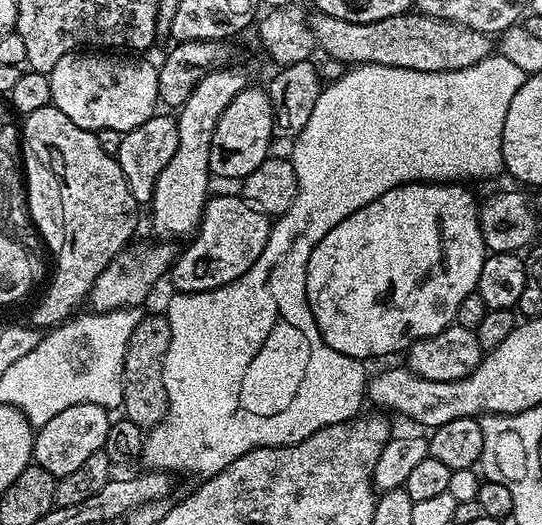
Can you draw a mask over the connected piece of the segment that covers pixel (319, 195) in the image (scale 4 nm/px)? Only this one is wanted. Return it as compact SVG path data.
M493 55L474 63L470 67L462 67L454 71L431 73L430 71L410 71L402 67L386 67L385 65L357 65L349 68L336 81L327 82L318 95L318 103L314 103L314 111L310 111L310 119L306 119L306 127L302 127L300 134L291 142L292 153L290 160L296 178L298 191L294 203L290 203L288 210L281 217L272 221L272 230L268 236L266 247L262 255L258 255L258 263L246 271L231 285L223 285L210 291L201 293L173 292L168 301L166 316L170 327L169 350L166 351L165 365L162 378L165 379L168 412L166 423L156 425L147 430L144 439L142 461L149 470L167 471L173 475L179 473L201 473L201 478L207 479L218 471L222 471L234 459L246 455L262 447L275 445L293 445L295 441L306 439L314 435L314 431L322 431L328 425L337 425L343 421L351 421L361 412L360 404L366 401L366 376L364 377L365 362L359 357L342 355L342 351L334 351L322 339L318 331L318 323L308 306L306 295L306 267L310 263L310 251L329 231L334 231L342 219L354 215L366 203L374 203L378 195L386 195L399 185L412 185L416 181L429 183L473 183L484 181L487 177L496 177L504 169L504 128L506 127L506 111L510 111L510 102L514 95L518 95L518 87L522 87L525 74L522 67L510 63L510 59Z

